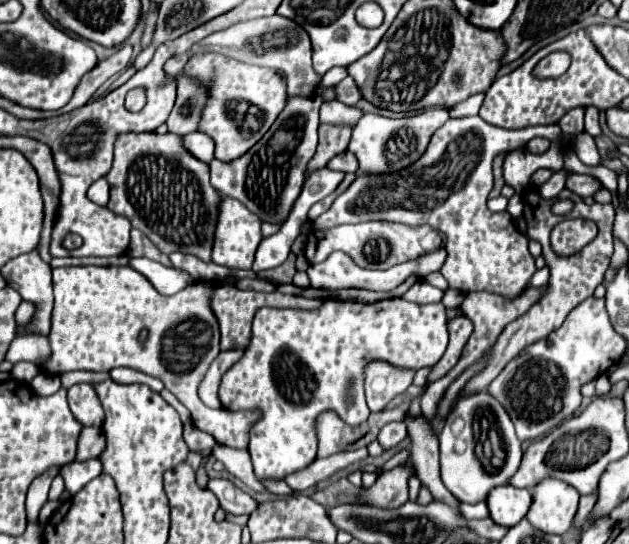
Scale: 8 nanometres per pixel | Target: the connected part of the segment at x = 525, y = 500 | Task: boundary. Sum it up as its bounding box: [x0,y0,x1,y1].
[487,484,531,526]

